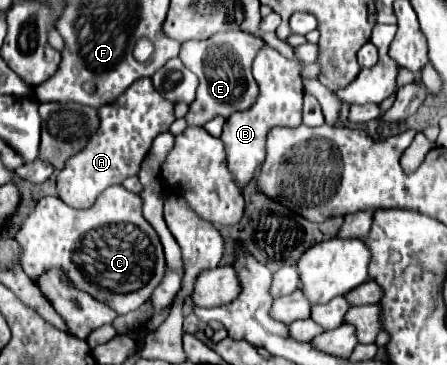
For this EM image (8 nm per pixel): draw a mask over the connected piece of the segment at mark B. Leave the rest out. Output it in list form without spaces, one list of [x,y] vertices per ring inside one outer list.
[[[270,46],[260,48],[260,52],[254,58],[254,78],[260,86],[260,96],[256,104],[250,110],[234,112],[222,132],[222,142],[226,146],[228,154],[228,166],[238,182],[240,188],[244,188],[252,176],[256,166],[260,166],[266,158],[266,134],[274,126],[300,126],[302,124],[302,78],[300,78],[300,66],[288,58],[284,58],[280,52],[276,52]]]

